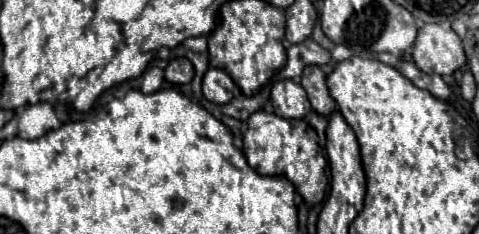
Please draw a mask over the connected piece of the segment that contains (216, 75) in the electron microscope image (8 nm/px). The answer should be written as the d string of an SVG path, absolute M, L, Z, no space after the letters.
M211 67L205 77L203 77L203 95L207 101L213 103L229 103L233 97L237 97L241 93L241 89L233 83L233 79L223 71L223 69L215 69Z

